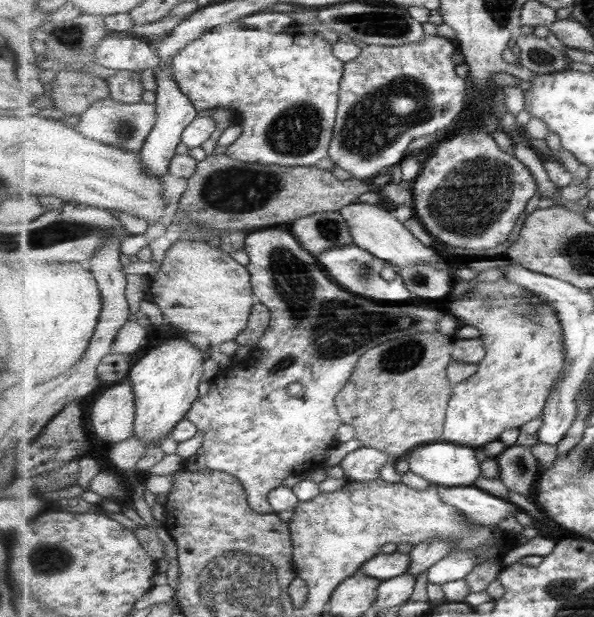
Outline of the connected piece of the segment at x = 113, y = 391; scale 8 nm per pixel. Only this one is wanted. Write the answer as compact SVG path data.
M120 381L99 396L91 408L90 420L93 432L111 446L135 436L136 415L135 390L131 384Z

